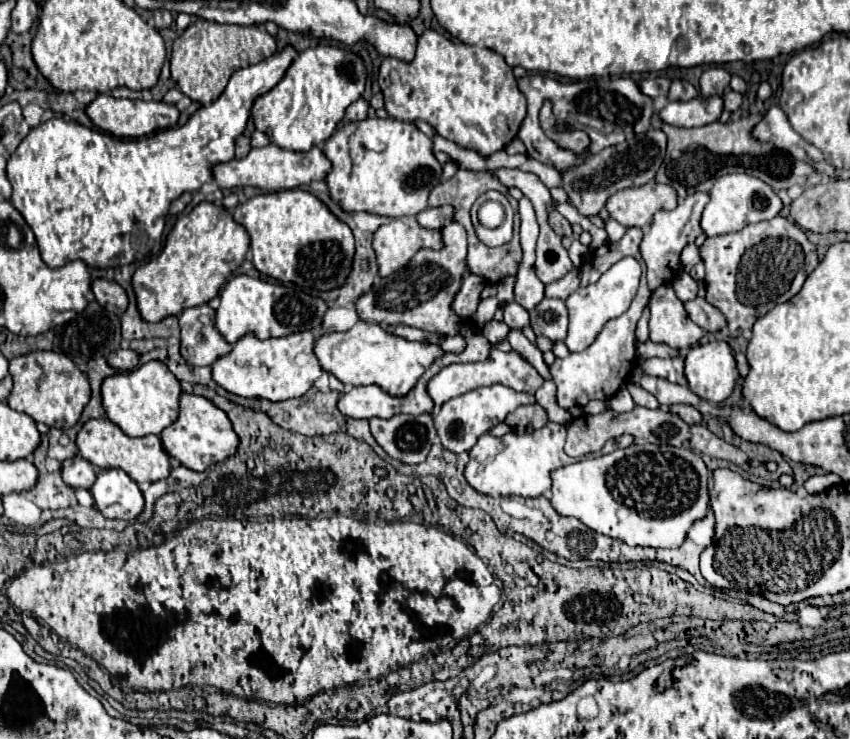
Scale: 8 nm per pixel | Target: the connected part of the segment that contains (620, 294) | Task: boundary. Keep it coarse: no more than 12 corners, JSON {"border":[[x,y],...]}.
{"border":[[620,259],[568,299],[566,345],[584,351],[620,317],[640,283],[640,263]]}

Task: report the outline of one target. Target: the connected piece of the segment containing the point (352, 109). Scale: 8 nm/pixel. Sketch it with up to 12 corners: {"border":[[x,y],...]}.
{"border":[[358,99],[346,109],[350,121],[362,121],[368,117],[370,103]]}

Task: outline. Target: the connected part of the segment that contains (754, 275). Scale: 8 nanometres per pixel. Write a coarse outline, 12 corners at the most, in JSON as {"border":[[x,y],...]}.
{"border":[[782,215],[708,237],[706,301],[732,339],[820,263]]}

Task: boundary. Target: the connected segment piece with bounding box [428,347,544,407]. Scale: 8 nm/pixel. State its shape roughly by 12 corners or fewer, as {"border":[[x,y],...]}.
{"border":[[516,351],[452,363],[428,381],[440,407],[482,385],[536,393],[544,379]]}

